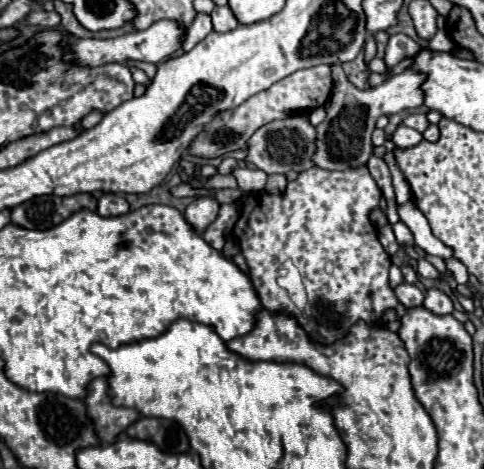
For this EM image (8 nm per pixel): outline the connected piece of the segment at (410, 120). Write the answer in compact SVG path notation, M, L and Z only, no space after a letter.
M415 111L415 113L409 113L409 115L403 119L403 125L413 127L413 129L417 129L419 133L423 133L423 131L427 129L429 121L425 119L425 113L423 113L423 111Z

